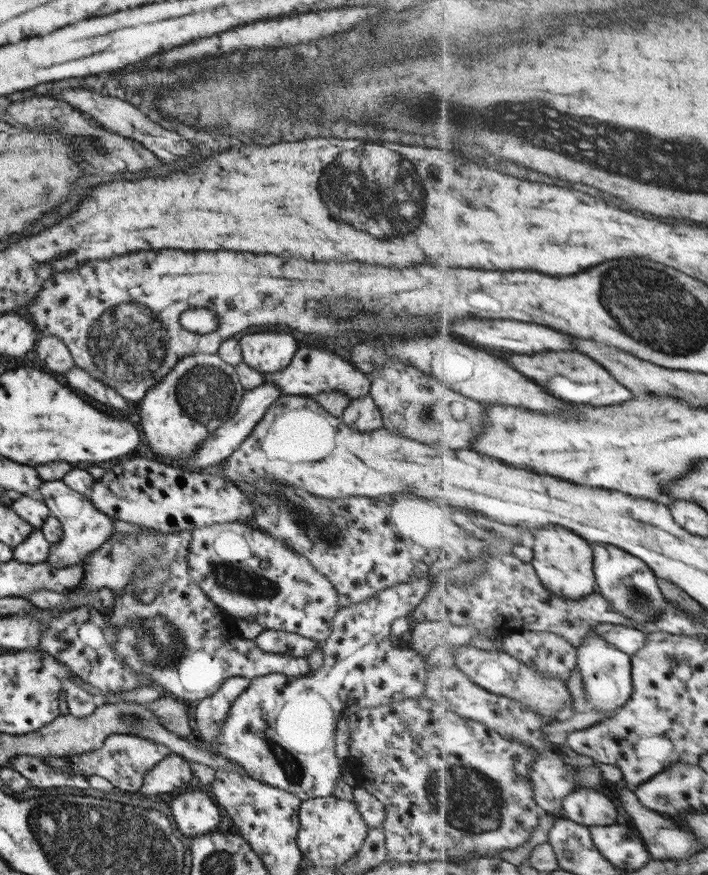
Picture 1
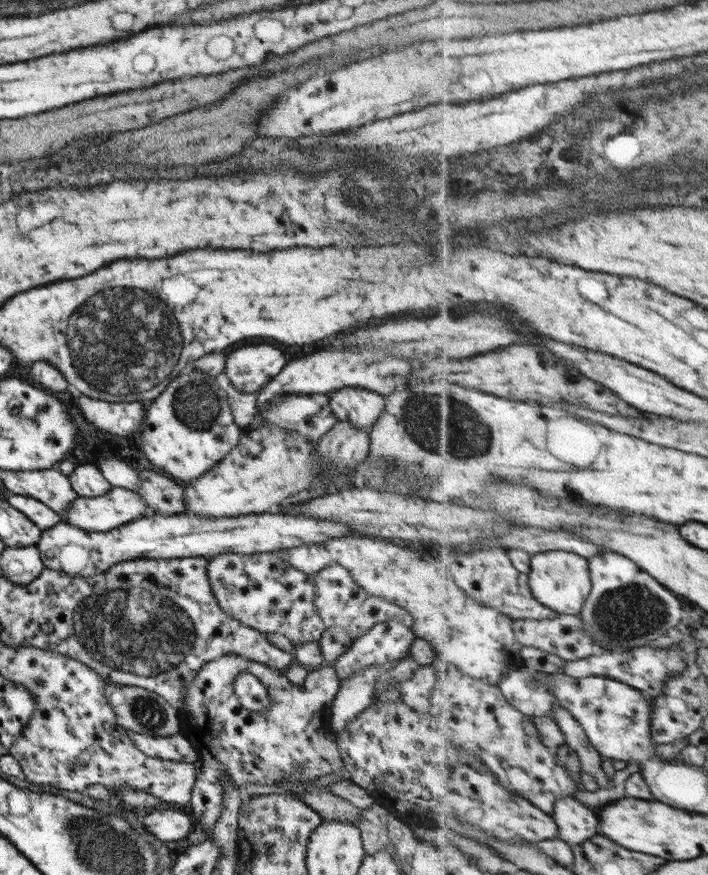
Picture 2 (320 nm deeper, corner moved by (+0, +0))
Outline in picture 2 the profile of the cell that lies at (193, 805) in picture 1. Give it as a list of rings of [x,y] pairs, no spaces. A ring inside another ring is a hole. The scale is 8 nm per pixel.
[[[181,807],[163,812],[151,812],[141,818],[141,824],[149,834],[161,842],[179,840],[191,830],[191,817]]]

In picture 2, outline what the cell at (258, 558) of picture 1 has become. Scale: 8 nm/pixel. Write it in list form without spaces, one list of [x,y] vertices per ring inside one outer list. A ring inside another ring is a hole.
[[[276,551],[221,553],[207,560],[206,571],[220,609],[245,626],[265,634],[281,634],[292,644],[318,642],[324,626],[313,606],[311,573],[295,570]]]

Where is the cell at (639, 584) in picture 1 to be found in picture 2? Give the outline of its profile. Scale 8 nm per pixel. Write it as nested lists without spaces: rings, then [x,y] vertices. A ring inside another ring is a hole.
[[[602,552],[589,559],[593,589],[581,613],[584,629],[598,642],[600,651],[629,651],[635,647],[645,646],[651,640],[657,640],[667,634],[667,630],[679,626],[683,618],[685,601],[663,586],[654,576],[638,565],[633,559],[610,552]]]

